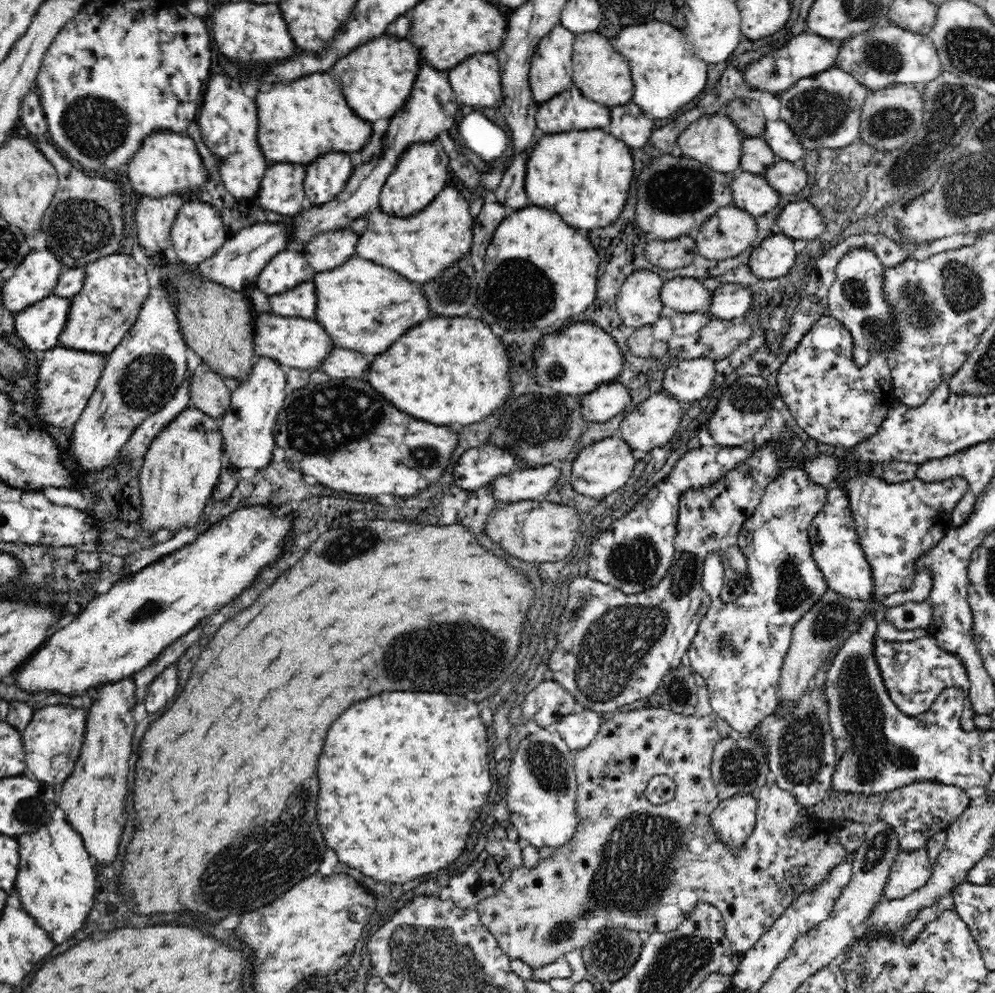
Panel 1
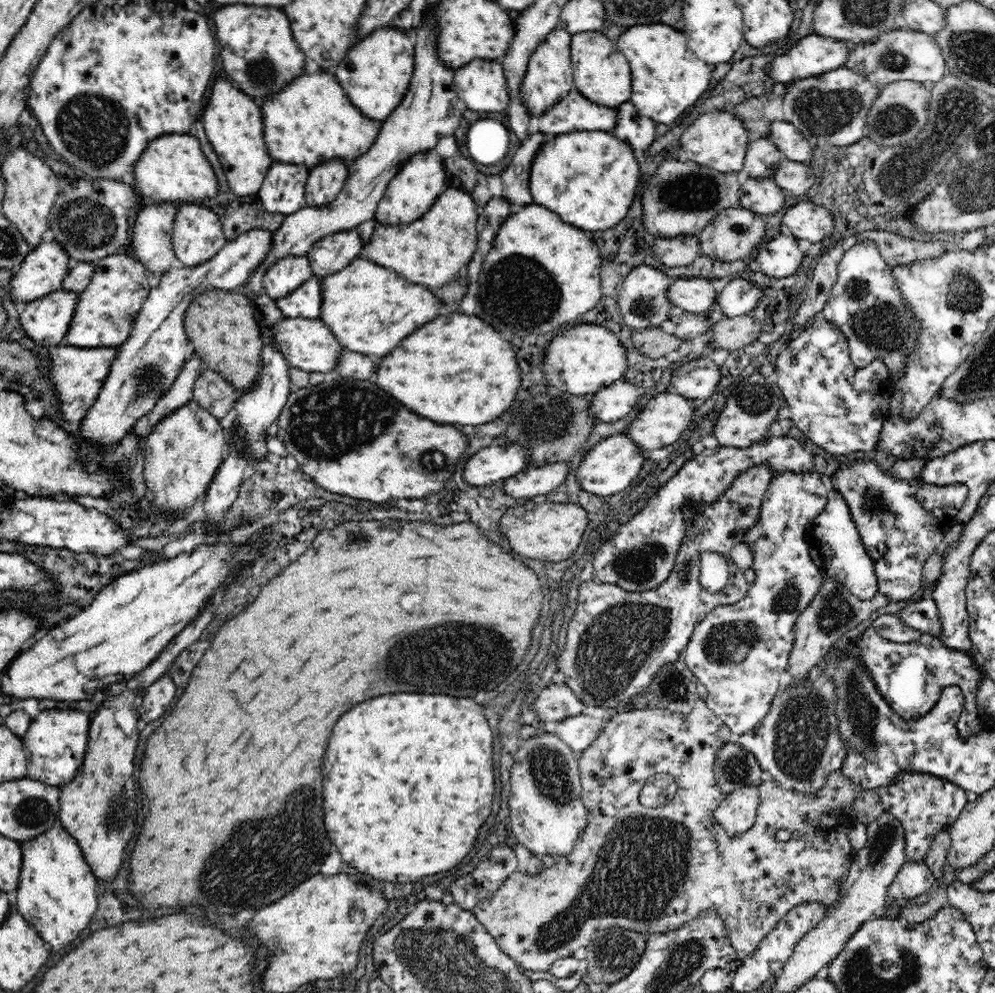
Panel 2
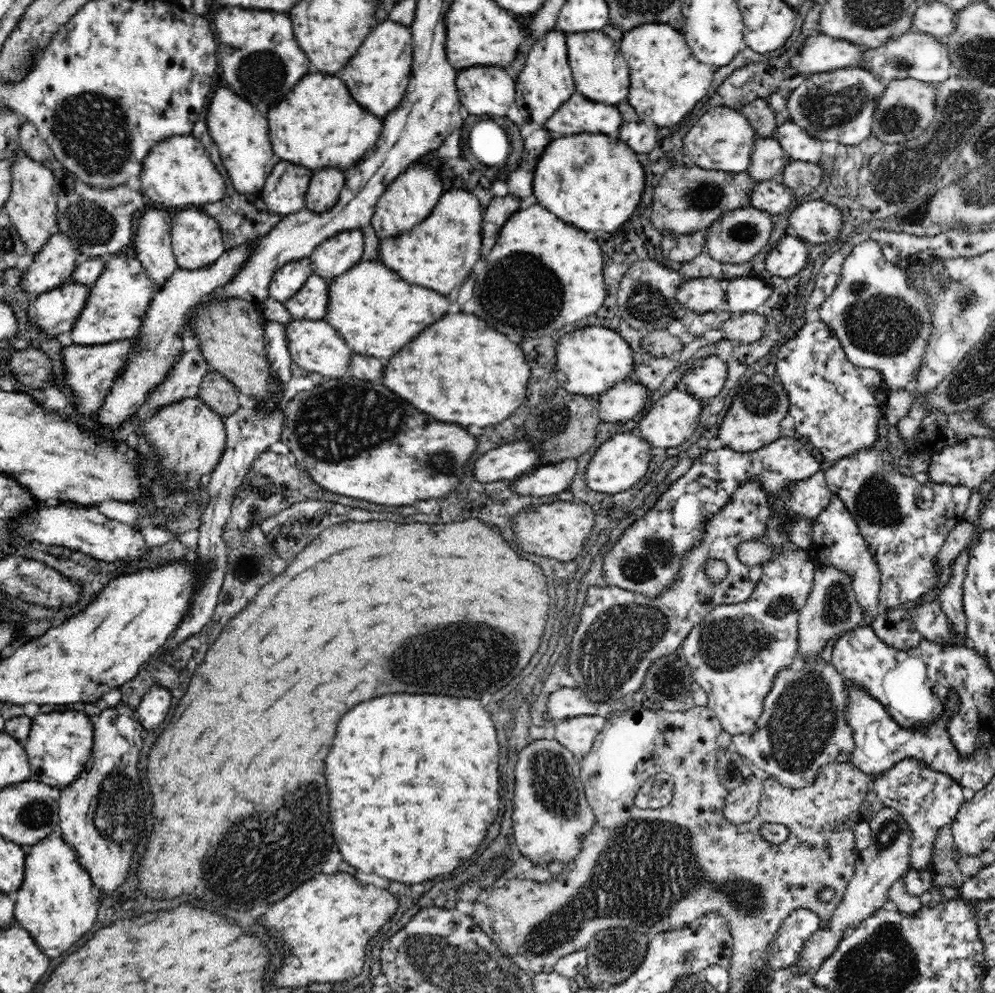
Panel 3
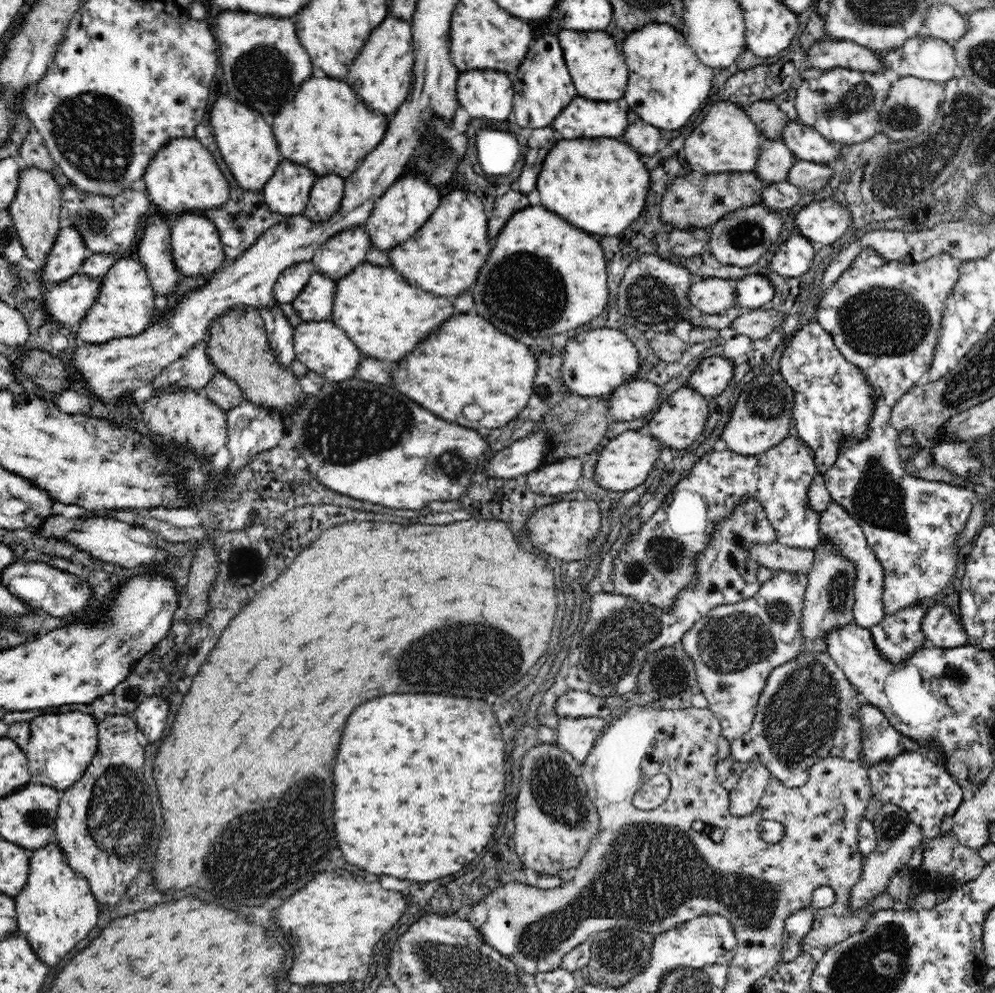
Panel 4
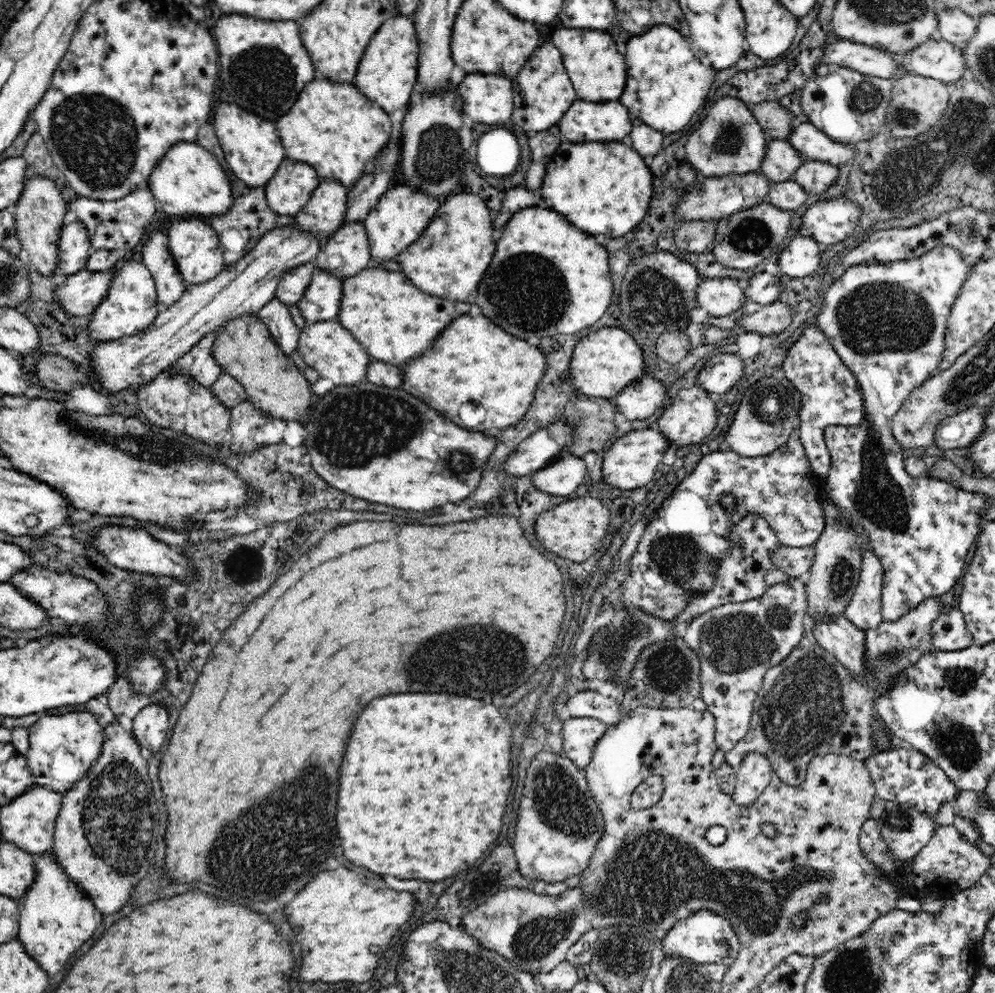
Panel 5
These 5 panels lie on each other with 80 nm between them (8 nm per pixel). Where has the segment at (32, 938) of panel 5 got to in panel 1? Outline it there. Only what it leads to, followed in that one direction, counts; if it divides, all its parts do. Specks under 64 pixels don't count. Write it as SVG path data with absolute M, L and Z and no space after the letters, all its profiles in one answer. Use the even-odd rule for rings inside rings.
M57 813L52 819L37 827L34 831L16 836L19 851L19 870L14 890L21 898L24 909L48 933L54 934L54 942L62 944L74 936L76 930L80 930L94 906L94 892L96 892L96 872L92 868L92 859L86 850L85 841L74 830L72 823L62 814Z

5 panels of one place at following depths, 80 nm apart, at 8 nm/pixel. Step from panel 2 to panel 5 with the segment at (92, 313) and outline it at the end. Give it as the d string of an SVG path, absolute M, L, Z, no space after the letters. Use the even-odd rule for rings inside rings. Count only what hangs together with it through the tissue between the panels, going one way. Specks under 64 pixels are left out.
M125 261L112 280L103 302L95 308L92 314L94 318L87 324L87 337L102 342L137 335L146 330L158 316L157 302L154 278L146 266Z

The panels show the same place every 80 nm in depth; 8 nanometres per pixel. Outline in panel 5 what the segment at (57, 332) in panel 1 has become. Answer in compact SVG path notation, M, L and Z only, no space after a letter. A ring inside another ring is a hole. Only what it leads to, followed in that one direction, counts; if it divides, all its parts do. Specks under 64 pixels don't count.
M117 266L106 272L82 270L58 281L56 295L59 304L71 316L89 316L103 302L112 280L118 274Z

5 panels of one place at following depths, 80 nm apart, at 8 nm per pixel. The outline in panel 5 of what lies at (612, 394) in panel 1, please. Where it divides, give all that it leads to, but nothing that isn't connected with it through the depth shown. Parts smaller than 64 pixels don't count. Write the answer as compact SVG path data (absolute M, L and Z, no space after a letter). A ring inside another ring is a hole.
M642 377L629 383L611 400L618 407L619 417L629 421L648 419L657 411L662 411L668 388L657 378Z

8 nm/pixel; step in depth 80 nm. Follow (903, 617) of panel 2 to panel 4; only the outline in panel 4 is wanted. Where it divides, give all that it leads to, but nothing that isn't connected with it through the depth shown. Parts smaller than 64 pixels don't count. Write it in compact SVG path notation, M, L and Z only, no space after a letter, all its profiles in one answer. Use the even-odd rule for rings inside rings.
M946 604L926 608L926 616L922 618L922 631L924 631L927 644L931 646L950 648L969 644L968 633L966 633L966 629L964 629L961 619L958 618L956 613L951 614Z

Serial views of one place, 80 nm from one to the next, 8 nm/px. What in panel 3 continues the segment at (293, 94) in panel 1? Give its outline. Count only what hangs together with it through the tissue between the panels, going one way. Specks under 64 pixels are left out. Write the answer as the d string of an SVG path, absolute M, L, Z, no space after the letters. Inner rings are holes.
M320 73L304 76L284 102L270 108L270 140L274 154L294 164L304 164L315 172L322 166L340 166L351 170L352 166L368 152L382 132L383 118L366 114L362 106L350 98L346 86L336 76L320 76Z

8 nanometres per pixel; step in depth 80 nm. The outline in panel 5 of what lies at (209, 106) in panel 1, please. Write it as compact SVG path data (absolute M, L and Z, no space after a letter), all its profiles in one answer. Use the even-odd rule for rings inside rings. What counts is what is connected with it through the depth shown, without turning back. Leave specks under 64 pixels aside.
M226 102L218 105L213 119L215 136L218 137L229 170L246 186L264 187L284 160L282 142L278 142L278 132L274 130L274 124L242 110L236 104Z

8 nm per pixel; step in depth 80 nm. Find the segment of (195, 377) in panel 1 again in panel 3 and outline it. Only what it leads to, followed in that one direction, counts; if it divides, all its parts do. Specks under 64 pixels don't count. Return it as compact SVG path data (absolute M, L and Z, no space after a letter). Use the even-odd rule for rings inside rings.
M214 370L204 378L197 396L223 418L238 410L242 397L230 380Z

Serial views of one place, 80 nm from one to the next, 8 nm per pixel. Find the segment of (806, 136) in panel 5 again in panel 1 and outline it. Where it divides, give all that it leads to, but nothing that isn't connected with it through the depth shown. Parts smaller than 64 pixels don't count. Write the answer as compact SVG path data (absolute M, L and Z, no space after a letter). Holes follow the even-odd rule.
M782 118L766 120L760 137L766 141L767 148L770 148L778 160L801 163L804 158L806 149L798 141L798 137L794 136L790 125L786 124Z

